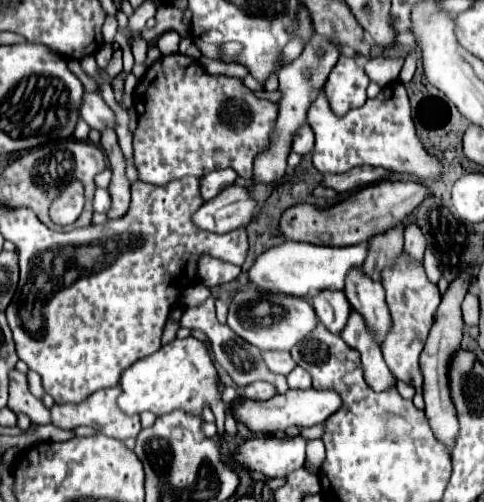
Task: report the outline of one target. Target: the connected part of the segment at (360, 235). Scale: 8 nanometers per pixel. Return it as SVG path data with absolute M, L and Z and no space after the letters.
M380 180L352 194L344 202L332 206L330 210L316 210L308 204L298 204L288 208L280 220L280 232L288 240L308 242L308 244L326 244L326 246L352 246L368 242L372 236L384 234L390 228L406 222L406 218L420 206L428 196L428 186L412 180Z

